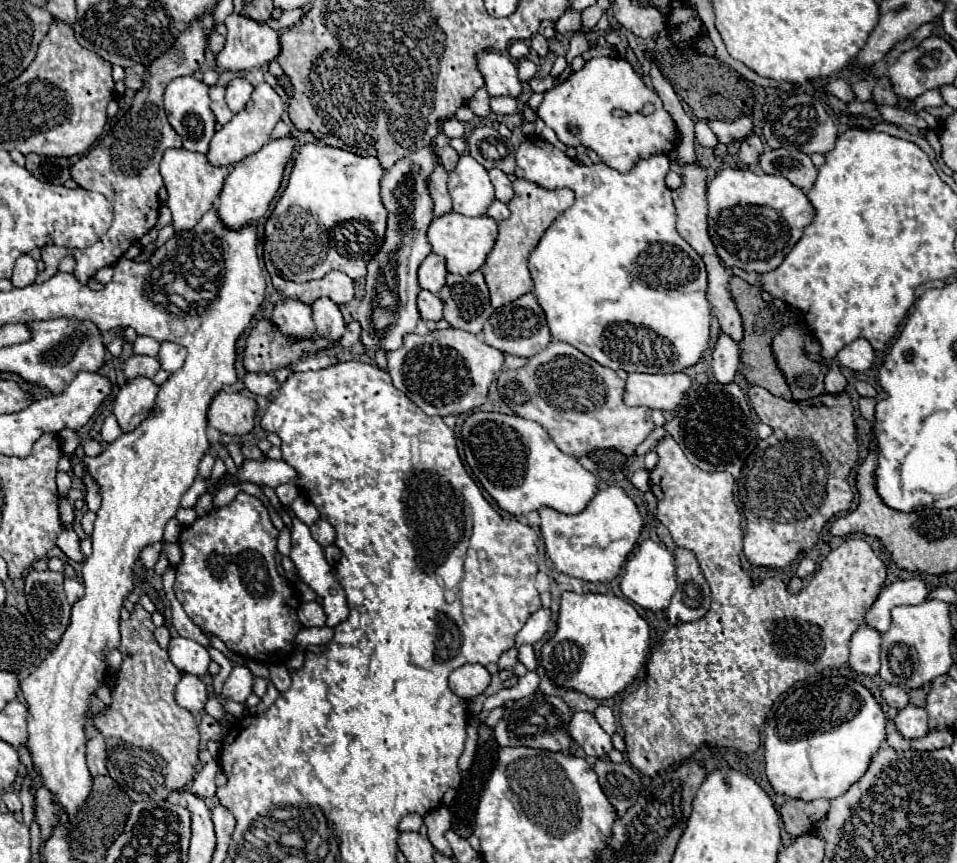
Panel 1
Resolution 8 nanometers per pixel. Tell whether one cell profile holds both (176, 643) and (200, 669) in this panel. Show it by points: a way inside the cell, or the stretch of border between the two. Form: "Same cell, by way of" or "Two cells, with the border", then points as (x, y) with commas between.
Same cell, by way of (183, 644), (194, 667)

